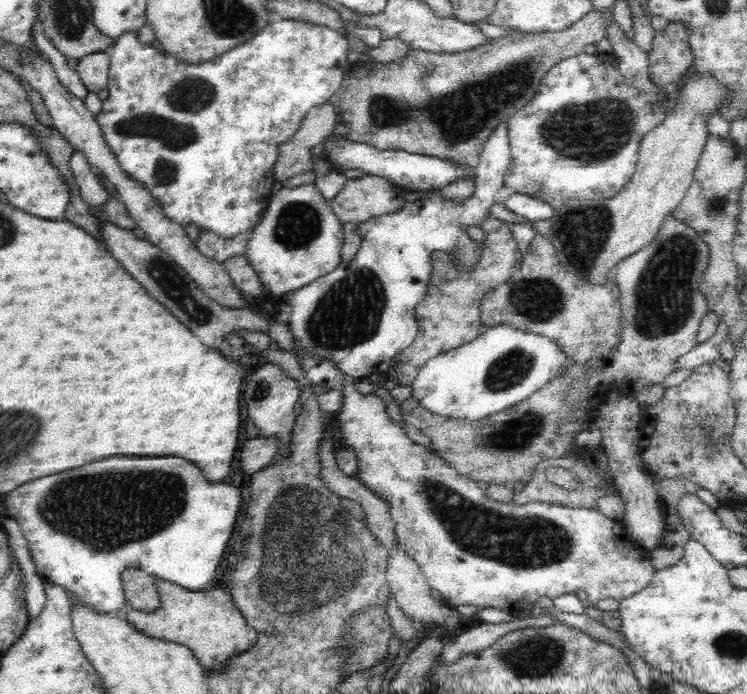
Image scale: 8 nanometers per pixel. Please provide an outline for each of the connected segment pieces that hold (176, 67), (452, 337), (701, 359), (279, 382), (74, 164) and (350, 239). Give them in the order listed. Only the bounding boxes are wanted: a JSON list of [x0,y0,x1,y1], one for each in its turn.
[[95,20,350,239],[373,217,522,386],[678,321,727,369],[244,362,301,439],[70,148,109,208],[329,175,404,262]]

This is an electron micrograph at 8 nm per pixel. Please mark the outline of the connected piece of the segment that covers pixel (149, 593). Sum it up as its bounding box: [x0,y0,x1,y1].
[121,567,160,611]

